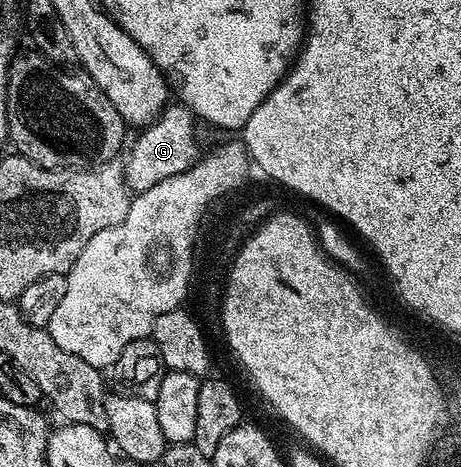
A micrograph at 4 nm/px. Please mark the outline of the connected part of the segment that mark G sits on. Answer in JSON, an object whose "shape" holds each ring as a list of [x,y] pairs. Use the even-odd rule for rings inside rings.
{"shape":[[[181,103],[167,104],[161,117],[154,124],[141,130],[138,142],[129,146],[125,154],[124,180],[131,194],[137,195],[148,191],[148,187],[156,187],[156,183],[164,183],[164,179],[172,179],[172,175],[180,175],[192,168],[199,160],[198,137],[194,134],[196,118]]]}

